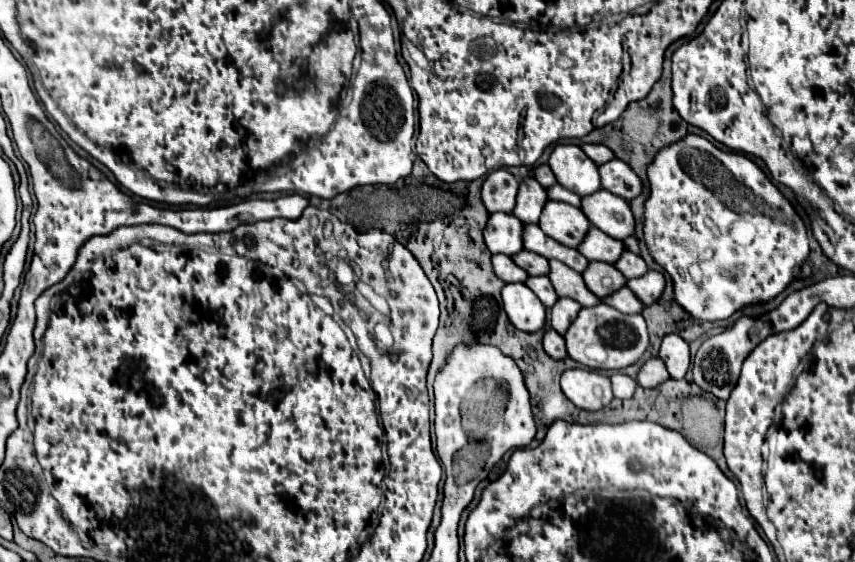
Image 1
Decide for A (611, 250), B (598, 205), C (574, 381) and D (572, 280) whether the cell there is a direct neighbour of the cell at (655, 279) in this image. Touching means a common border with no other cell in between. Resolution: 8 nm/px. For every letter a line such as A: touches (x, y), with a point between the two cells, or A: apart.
A: apart
B: apart
C: apart
D: apart

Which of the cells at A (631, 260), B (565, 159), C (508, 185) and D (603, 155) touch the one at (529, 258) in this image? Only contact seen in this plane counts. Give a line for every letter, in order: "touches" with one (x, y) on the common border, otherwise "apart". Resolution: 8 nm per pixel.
A: apart
B: apart
C: apart
D: apart

